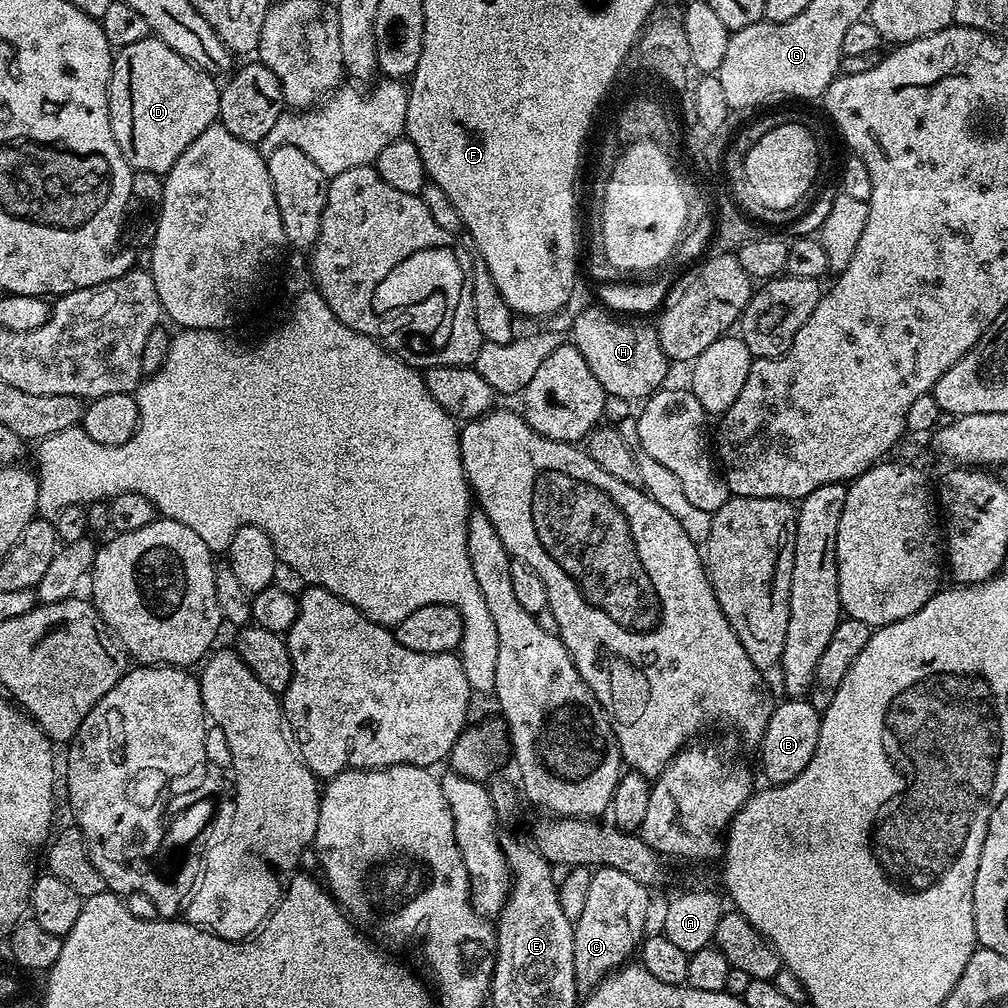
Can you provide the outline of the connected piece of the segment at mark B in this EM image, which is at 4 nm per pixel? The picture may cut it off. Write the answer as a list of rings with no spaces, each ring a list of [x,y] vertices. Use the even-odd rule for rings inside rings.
[[[784,698],[777,703],[770,714],[770,722],[766,722],[766,734],[760,739],[760,768],[769,785],[785,784],[806,766],[810,766],[810,758],[814,758],[814,750],[818,750],[818,734],[820,733],[820,718],[822,712],[816,709],[811,699]]]

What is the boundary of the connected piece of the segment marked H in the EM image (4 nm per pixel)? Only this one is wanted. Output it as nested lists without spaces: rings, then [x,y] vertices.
[[[603,307],[588,308],[585,312],[580,312],[576,316],[576,321],[572,324],[571,343],[576,345],[576,349],[586,358],[586,366],[594,373],[594,378],[604,387],[605,393],[609,397],[617,396],[620,400],[637,400],[643,402],[654,392],[665,387],[668,376],[670,361],[667,354],[662,350],[662,342],[658,338],[655,327],[651,323],[639,324],[636,318],[621,318]]]

